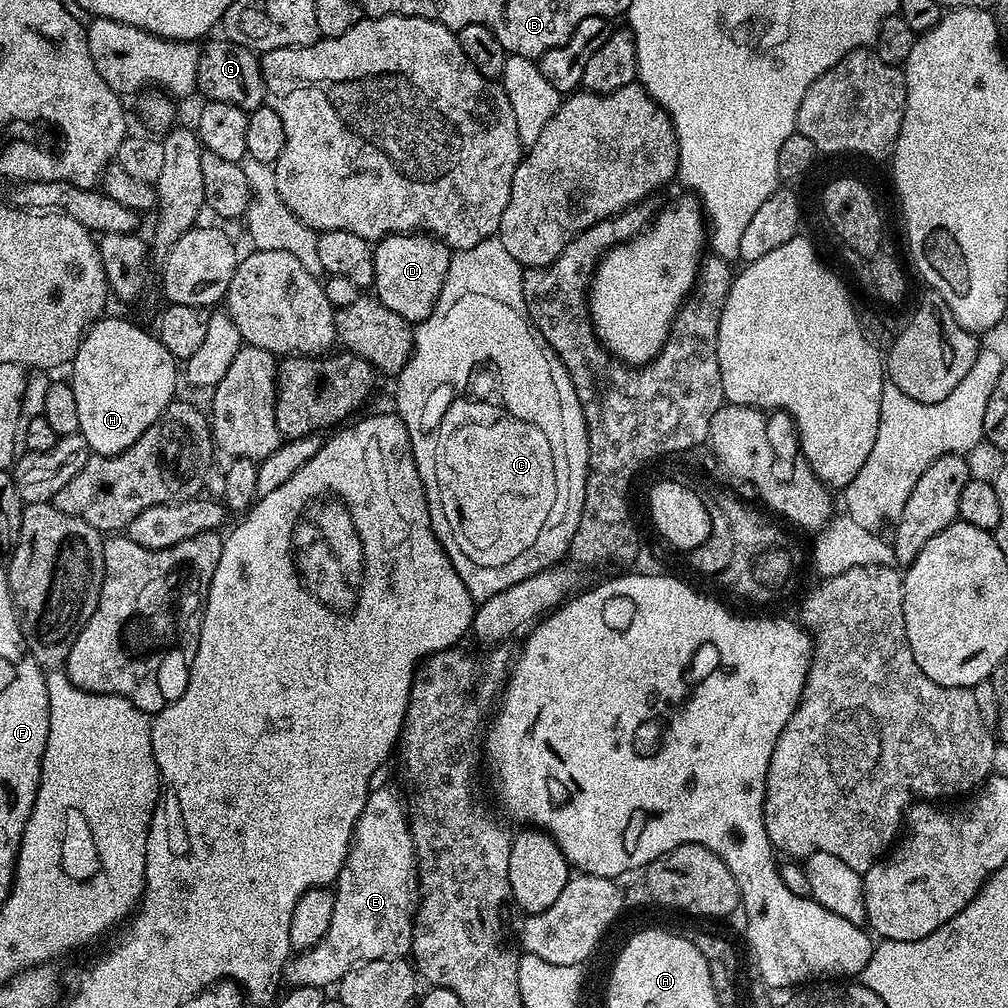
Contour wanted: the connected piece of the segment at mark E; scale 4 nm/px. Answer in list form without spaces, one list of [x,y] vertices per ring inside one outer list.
[[[395,787],[374,788],[369,791],[366,798],[366,806],[362,806],[362,814],[356,823],[356,829],[352,831],[352,844],[348,847],[348,857],[342,866],[342,870],[336,875],[334,881],[334,891],[336,893],[336,901],[334,902],[334,914],[330,917],[330,930],[326,930],[326,934],[321,940],[308,949],[306,952],[293,955],[286,965],[286,980],[289,985],[301,988],[302,986],[314,986],[315,988],[327,989],[328,984],[335,985],[341,978],[346,975],[352,968],[357,968],[360,964],[365,964],[371,960],[394,960],[404,958],[411,953],[412,950],[412,930],[414,927],[414,905],[418,900],[418,885],[416,882],[416,851],[414,850],[414,842],[412,835],[408,829],[409,809],[404,809],[404,800],[394,790]]]

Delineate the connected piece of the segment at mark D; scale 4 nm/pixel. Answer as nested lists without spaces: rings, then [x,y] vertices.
[[[401,234],[386,236],[375,241],[374,282],[372,288],[376,299],[380,300],[394,314],[402,314],[408,323],[415,326],[434,310],[438,294],[446,282],[446,270],[450,270],[453,249],[443,240],[427,234]]]

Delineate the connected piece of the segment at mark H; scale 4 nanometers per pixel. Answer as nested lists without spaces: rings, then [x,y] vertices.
[[[111,314],[96,321],[81,340],[76,357],[70,365],[72,377],[70,383],[74,390],[74,403],[78,406],[79,433],[86,438],[89,449],[97,456],[117,456],[124,452],[146,429],[159,420],[168,411],[176,392],[176,376],[178,380],[178,361],[175,356],[162,346],[157,335],[149,334],[128,320],[119,320]]]

